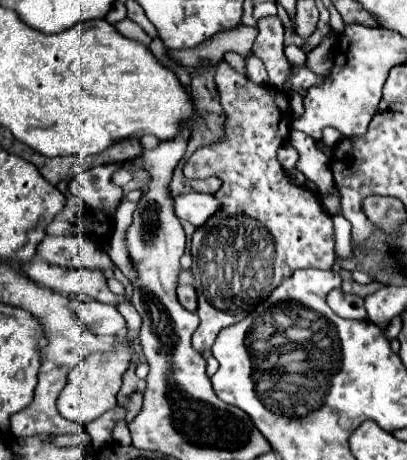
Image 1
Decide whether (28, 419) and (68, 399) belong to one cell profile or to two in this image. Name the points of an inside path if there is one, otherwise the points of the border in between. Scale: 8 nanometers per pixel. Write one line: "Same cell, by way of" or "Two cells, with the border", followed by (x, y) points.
Two cells, with the border (68, 371), (68, 382), (57, 398), (56, 407), (63, 418), (86, 426)

